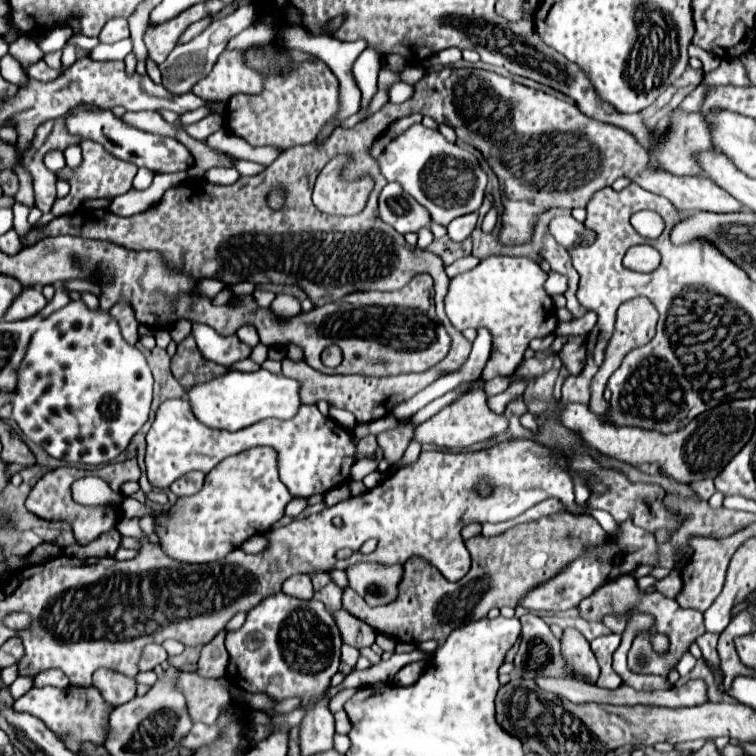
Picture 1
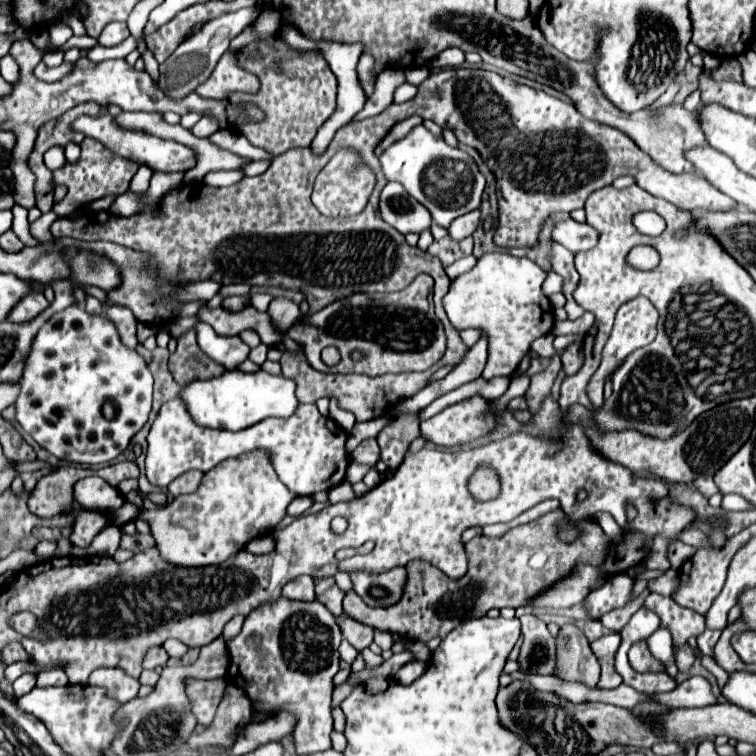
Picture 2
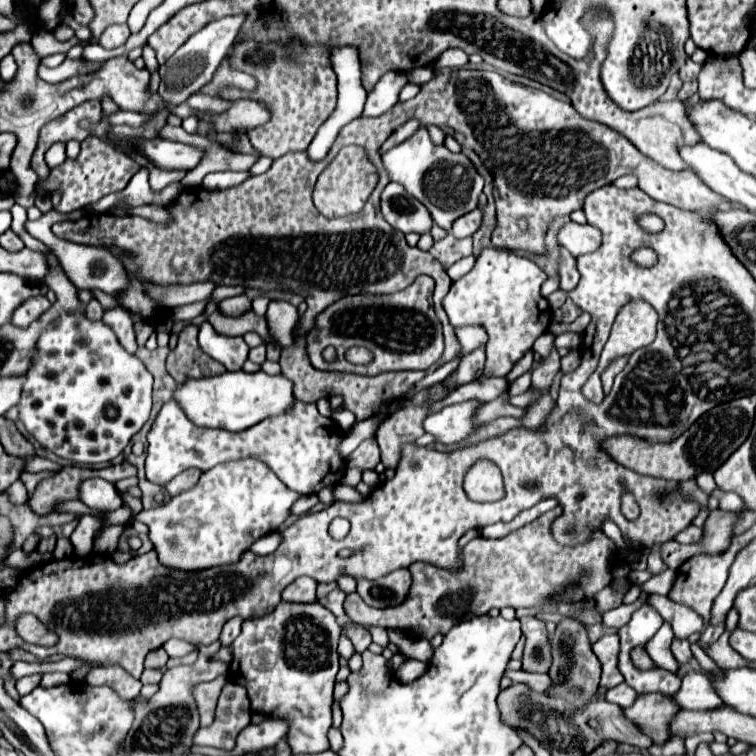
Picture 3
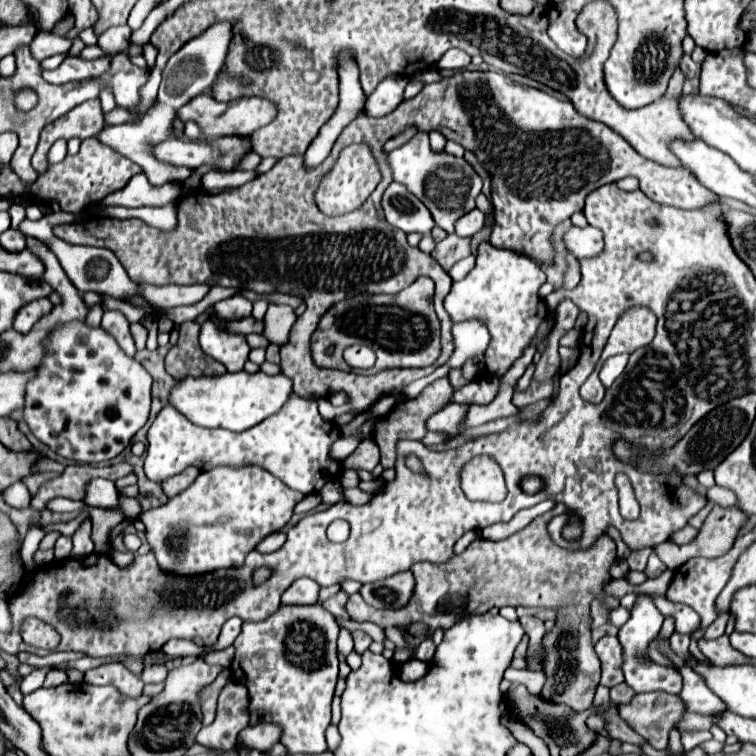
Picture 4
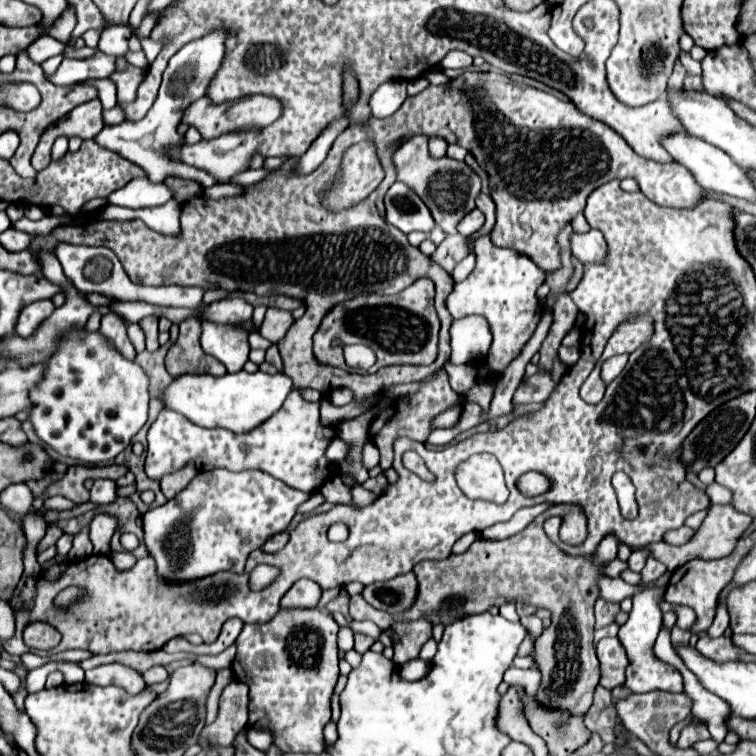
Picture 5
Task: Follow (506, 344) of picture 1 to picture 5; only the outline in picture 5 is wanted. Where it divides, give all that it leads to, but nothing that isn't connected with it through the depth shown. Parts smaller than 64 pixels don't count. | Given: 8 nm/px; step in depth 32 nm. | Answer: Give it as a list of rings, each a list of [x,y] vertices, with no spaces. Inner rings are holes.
[[[480,236],[474,242],[474,254],[476,254],[476,268],[472,270],[472,274],[464,282],[458,282],[454,286],[446,304],[448,304],[448,310],[450,310],[452,318],[464,318],[464,316],[470,316],[470,314],[480,314],[490,322],[494,342],[492,342],[492,348],[490,348],[486,360],[488,360],[490,368],[494,368],[500,374],[520,354],[520,350],[524,348],[524,344],[530,340],[532,332],[536,330],[536,324],[540,322],[542,308],[540,308],[540,302],[536,298],[536,288],[540,284],[544,284],[546,276],[544,276],[544,272],[538,272],[536,264],[532,264],[532,260],[528,260],[524,254],[518,254],[512,248],[494,246],[490,242],[490,236]]]

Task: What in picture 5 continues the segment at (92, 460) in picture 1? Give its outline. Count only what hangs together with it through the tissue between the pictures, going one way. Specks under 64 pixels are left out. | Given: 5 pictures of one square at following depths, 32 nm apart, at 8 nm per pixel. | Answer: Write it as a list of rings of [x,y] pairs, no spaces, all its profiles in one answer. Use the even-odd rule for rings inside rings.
[[[86,330],[66,334],[58,352],[46,364],[48,370],[42,382],[32,388],[32,404],[28,410],[36,434],[62,456],[86,464],[100,464],[118,456],[148,420],[148,376],[144,370],[136,362],[122,358],[100,332],[90,334]]]

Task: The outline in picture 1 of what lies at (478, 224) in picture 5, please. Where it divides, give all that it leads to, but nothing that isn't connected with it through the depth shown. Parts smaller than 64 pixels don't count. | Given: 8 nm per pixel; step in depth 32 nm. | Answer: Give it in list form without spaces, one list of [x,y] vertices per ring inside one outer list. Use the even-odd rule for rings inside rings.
[[[478,212],[464,214],[464,216],[460,216],[448,224],[448,236],[454,242],[462,242],[464,238],[468,238],[472,234],[472,230],[476,228],[476,222],[478,222]]]

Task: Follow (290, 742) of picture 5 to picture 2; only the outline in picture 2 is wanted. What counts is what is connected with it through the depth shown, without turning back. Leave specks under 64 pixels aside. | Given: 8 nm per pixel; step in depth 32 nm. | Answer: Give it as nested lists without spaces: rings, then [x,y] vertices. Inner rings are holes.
[[[280,596],[268,608],[252,612],[244,620],[242,632],[228,642],[228,682],[246,690],[256,712],[272,716],[286,710],[296,716],[292,732],[296,754],[314,754],[332,748],[330,704],[334,690],[332,678],[340,668],[340,640],[340,626],[324,604],[318,600],[296,602]]]

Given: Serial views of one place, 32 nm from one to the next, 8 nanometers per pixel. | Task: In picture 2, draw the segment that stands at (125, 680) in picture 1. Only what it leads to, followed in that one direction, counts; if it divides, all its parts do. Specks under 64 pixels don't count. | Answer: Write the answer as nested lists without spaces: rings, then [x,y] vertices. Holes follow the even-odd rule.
[[[96,668],[90,674],[88,684],[108,688],[108,694],[120,702],[130,702],[132,698],[138,696],[138,690],[140,690],[140,682],[130,678],[120,668]]]

